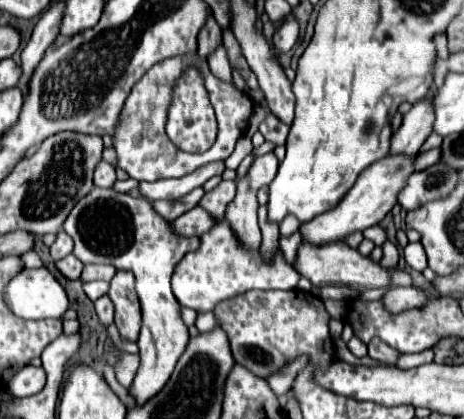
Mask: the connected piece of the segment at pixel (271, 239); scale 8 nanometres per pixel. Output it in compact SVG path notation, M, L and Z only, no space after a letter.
M261 205L259 207L259 227L261 227L261 235L263 235L263 255L267 259L271 259L273 251L277 249L275 245L279 245L279 225L275 223L267 223L267 207Z

